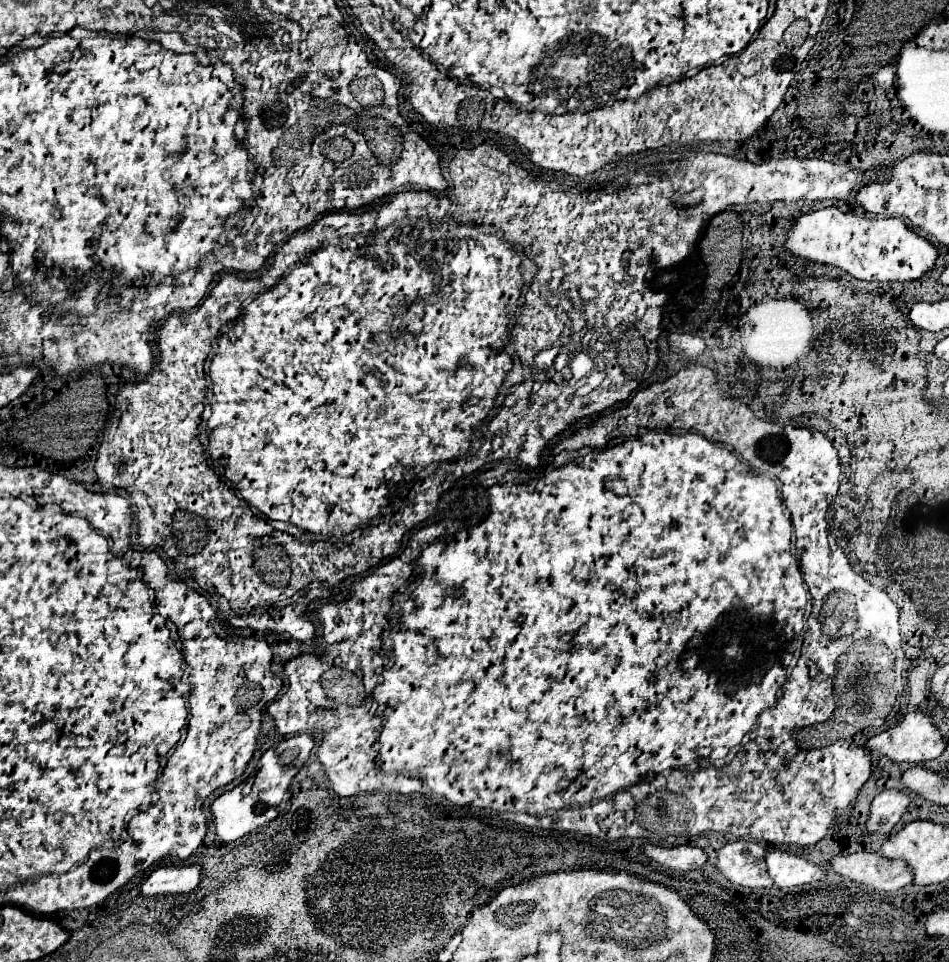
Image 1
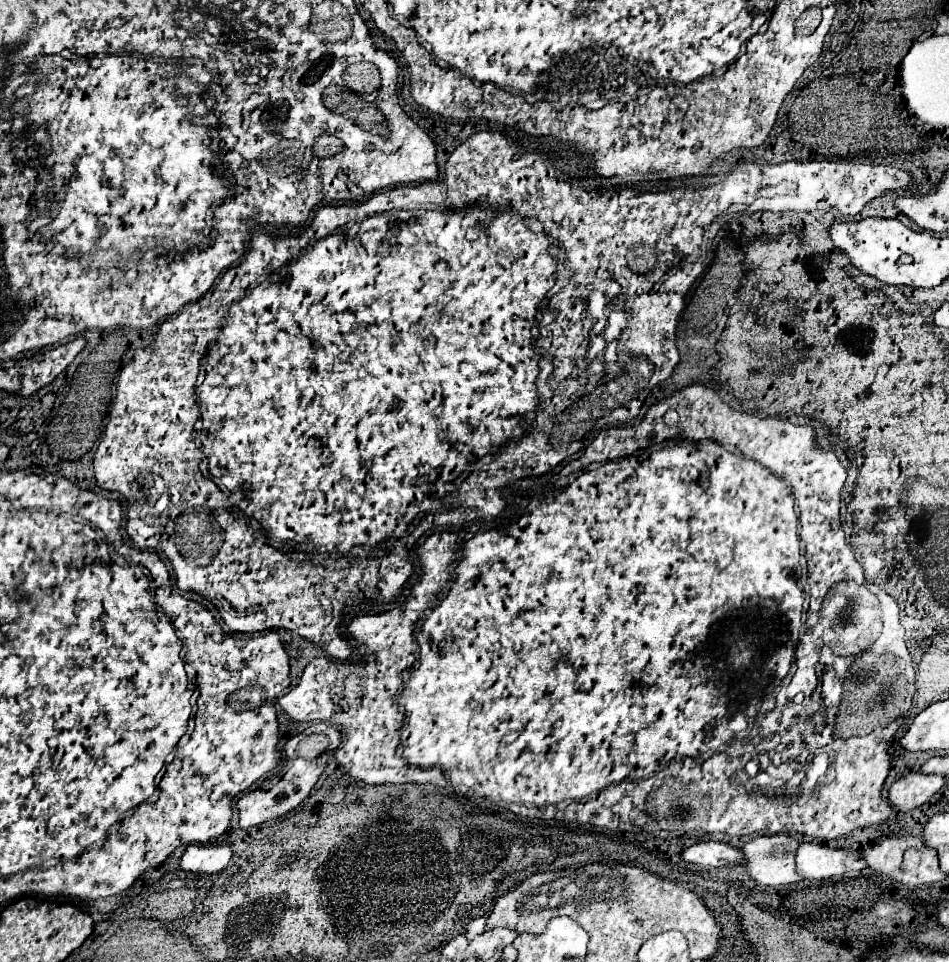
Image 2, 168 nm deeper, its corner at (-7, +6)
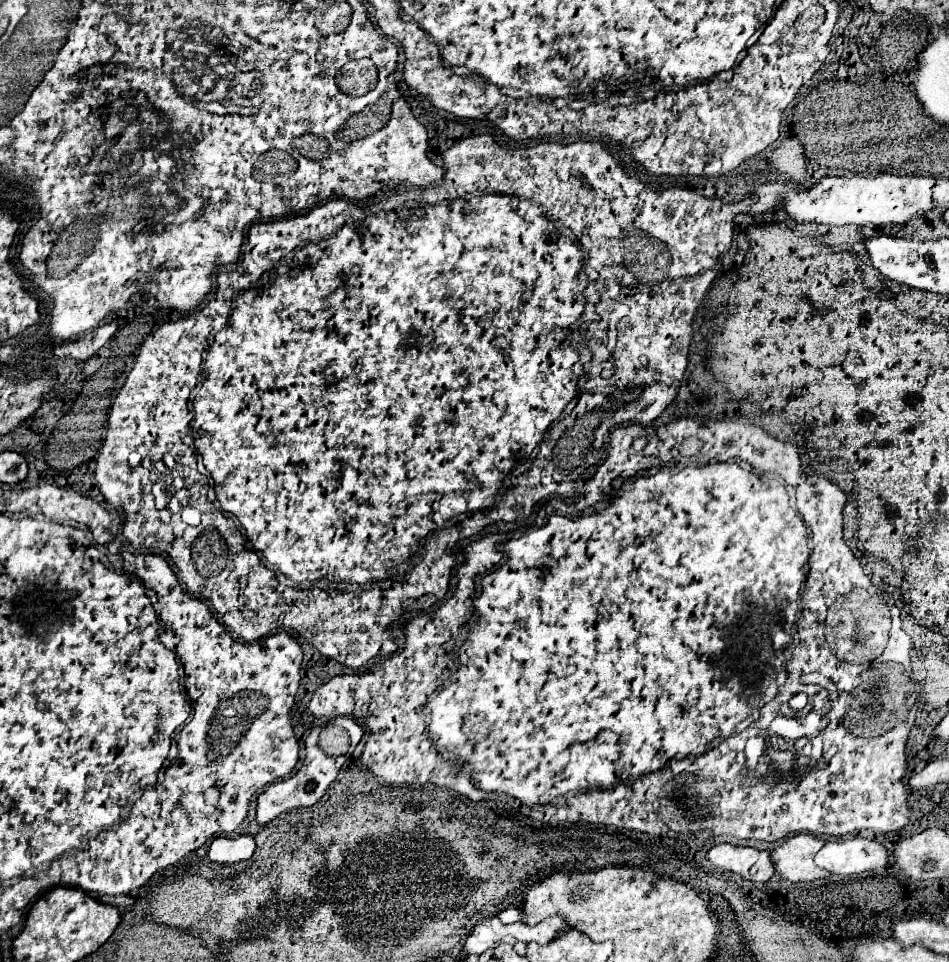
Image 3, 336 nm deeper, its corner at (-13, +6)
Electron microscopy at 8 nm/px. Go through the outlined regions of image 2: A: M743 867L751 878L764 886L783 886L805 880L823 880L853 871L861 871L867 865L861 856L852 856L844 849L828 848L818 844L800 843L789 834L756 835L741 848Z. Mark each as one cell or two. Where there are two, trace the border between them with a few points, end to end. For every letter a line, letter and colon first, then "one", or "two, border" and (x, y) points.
A: two, border (799, 842), (794, 851), (794, 868), (801, 878)

